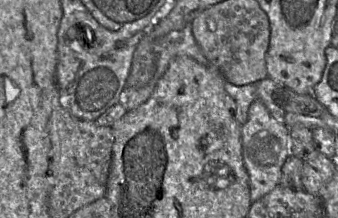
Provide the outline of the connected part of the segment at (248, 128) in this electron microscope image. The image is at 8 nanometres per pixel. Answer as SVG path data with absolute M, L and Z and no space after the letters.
M256 98L249 107L248 121L241 129L244 165L249 174L250 198L257 201L280 184L282 166L290 156L289 127L275 119L263 102Z

